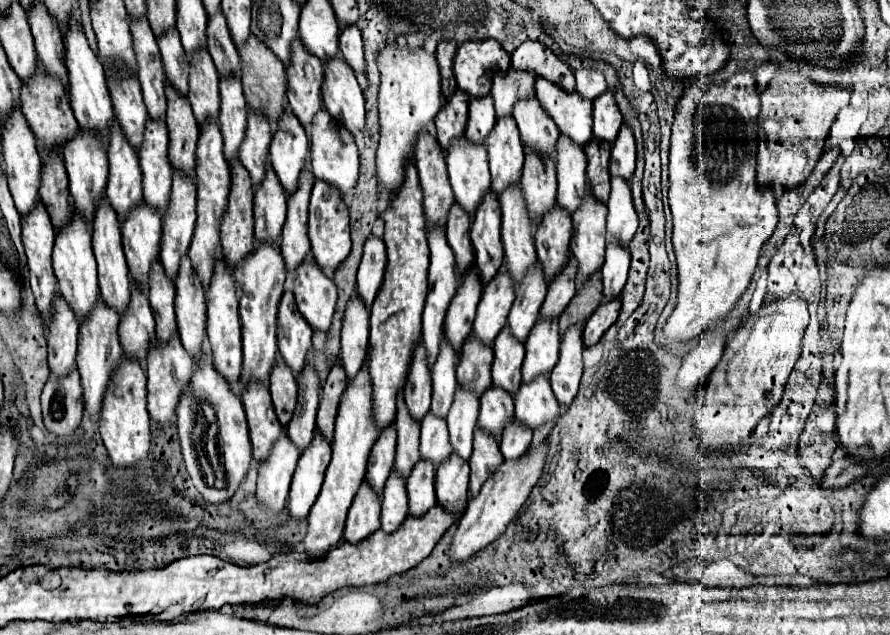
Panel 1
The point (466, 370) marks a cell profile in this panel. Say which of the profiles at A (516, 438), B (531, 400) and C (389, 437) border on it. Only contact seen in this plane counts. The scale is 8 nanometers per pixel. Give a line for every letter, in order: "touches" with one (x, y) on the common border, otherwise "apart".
A: apart
B: apart
C: apart

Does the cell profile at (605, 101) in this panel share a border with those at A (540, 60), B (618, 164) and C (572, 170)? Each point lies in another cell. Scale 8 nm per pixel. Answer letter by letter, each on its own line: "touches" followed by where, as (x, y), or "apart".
A: apart
B: touches (617, 134)
C: apart

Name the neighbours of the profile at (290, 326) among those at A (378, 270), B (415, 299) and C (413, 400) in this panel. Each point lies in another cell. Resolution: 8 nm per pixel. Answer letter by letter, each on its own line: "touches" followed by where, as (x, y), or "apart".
A: apart
B: apart
C: apart

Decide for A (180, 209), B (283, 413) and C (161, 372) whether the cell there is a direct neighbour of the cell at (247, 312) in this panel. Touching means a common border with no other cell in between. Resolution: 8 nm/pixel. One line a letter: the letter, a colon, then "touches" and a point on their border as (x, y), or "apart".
A: apart
B: touches (271, 372)
C: apart

